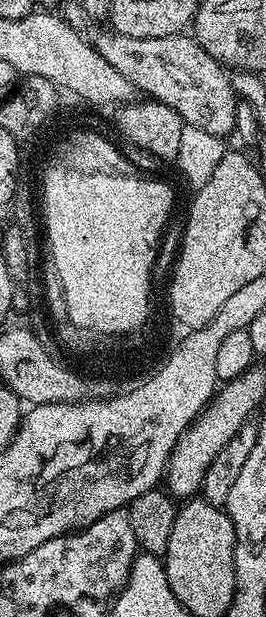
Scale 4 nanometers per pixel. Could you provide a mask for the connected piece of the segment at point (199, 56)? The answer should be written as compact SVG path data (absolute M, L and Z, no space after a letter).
M114 30L90 33L89 39L113 70L125 74L144 97L161 102L182 118L184 124L201 126L227 138L235 131L237 97L228 69L214 60L190 35L165 38L129 38Z

